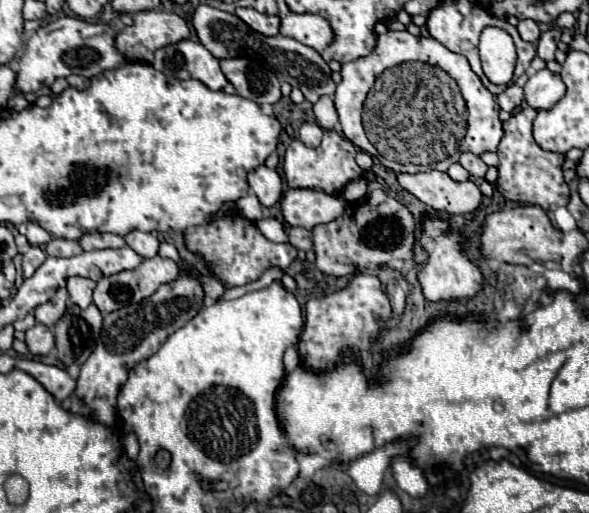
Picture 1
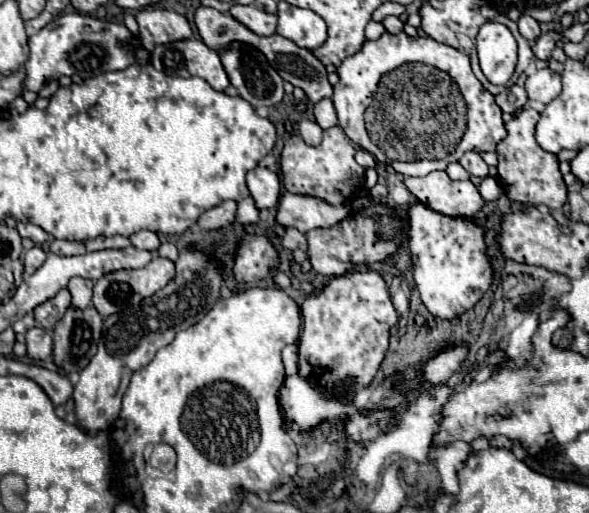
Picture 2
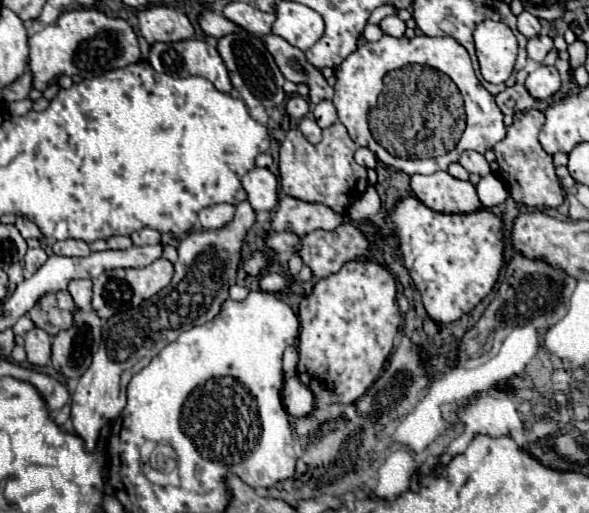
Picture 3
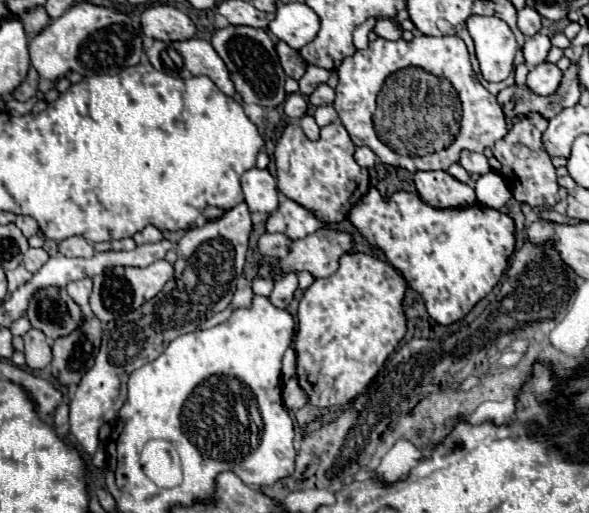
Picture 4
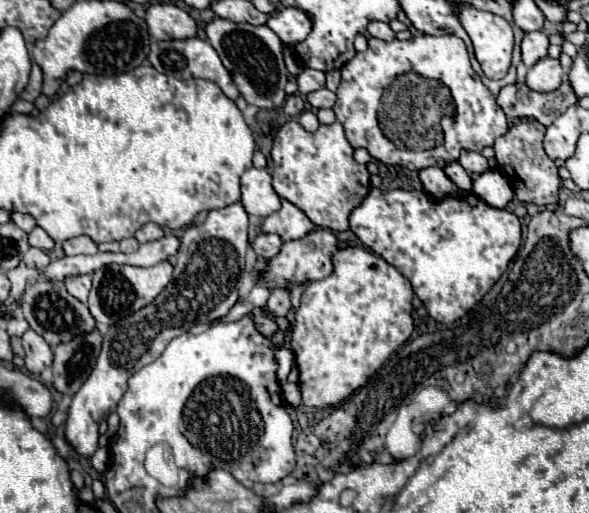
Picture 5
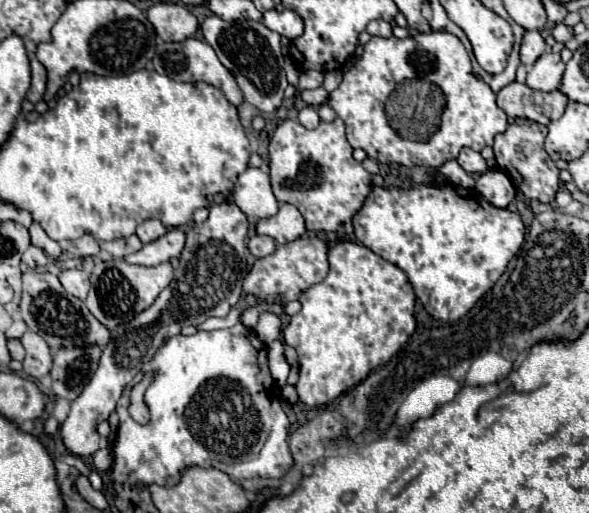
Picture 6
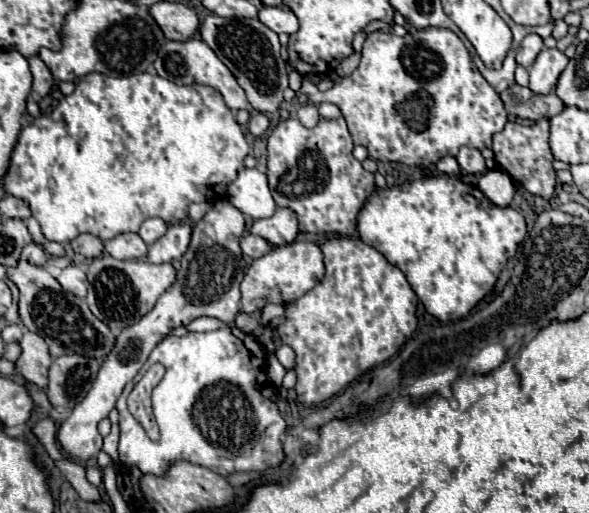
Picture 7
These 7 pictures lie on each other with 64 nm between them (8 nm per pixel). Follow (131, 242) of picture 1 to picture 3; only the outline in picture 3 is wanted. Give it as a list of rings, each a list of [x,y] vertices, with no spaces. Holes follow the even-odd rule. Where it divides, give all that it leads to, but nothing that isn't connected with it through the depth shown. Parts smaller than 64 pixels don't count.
[[[142,228],[138,232],[134,232],[132,236],[134,246],[148,246],[148,244],[160,244],[160,234],[152,228]]]

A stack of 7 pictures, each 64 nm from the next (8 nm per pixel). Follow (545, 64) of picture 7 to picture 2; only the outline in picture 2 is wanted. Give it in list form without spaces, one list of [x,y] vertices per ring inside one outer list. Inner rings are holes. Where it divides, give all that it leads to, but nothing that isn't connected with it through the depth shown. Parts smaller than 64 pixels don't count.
[[[550,68],[544,70],[536,70],[532,76],[528,76],[526,80],[526,94],[530,100],[548,104],[552,102],[558,94],[562,92],[562,82],[560,82],[560,74],[552,72]]]

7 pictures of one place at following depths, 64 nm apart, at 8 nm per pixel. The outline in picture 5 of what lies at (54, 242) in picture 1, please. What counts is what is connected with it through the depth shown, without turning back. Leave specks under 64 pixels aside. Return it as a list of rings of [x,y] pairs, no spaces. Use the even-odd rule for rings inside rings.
[[[78,236],[78,238],[72,238],[64,244],[64,250],[68,256],[72,254],[96,254],[96,244],[92,240],[88,240],[88,236]]]

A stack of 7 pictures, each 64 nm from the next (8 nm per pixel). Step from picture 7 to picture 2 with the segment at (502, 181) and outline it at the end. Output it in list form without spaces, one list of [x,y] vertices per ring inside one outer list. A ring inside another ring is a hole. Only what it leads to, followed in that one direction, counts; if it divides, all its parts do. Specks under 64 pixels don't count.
[[[484,178],[478,190],[480,190],[480,194],[486,202],[494,202],[502,194],[502,190],[498,186],[498,180],[494,180],[494,178]]]

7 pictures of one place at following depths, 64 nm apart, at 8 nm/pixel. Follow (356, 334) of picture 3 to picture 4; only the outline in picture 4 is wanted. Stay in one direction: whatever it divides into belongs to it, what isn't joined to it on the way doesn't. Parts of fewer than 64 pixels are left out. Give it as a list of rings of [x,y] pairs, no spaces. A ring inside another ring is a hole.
[[[350,252],[340,258],[340,268],[336,274],[314,280],[314,284],[302,294],[298,306],[298,330],[294,336],[294,350],[298,360],[296,376],[312,406],[328,408],[348,404],[380,372],[386,358],[396,350],[398,342],[406,334],[406,314],[402,304],[404,290],[404,278],[398,276],[390,264],[368,254]]]

